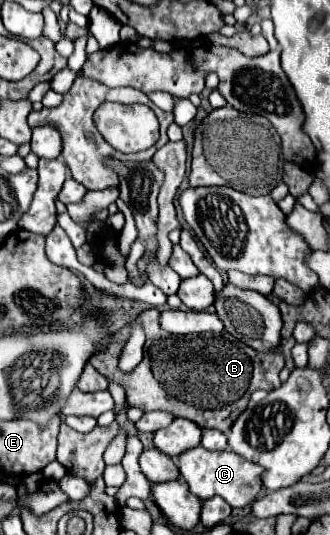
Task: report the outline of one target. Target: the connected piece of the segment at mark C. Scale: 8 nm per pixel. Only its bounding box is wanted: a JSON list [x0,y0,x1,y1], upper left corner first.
[179,446,265,508]

